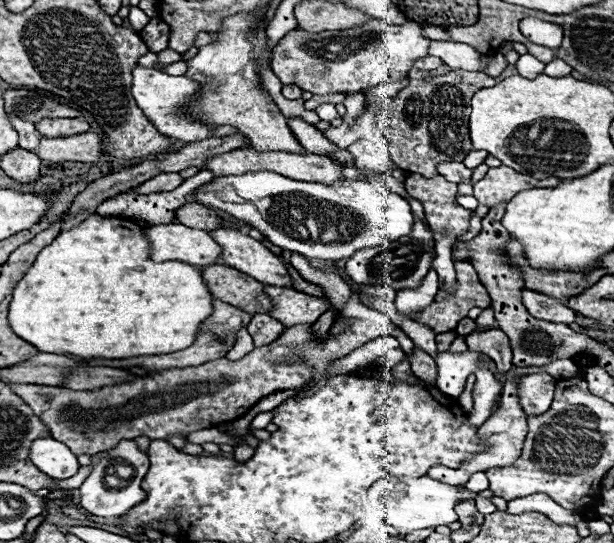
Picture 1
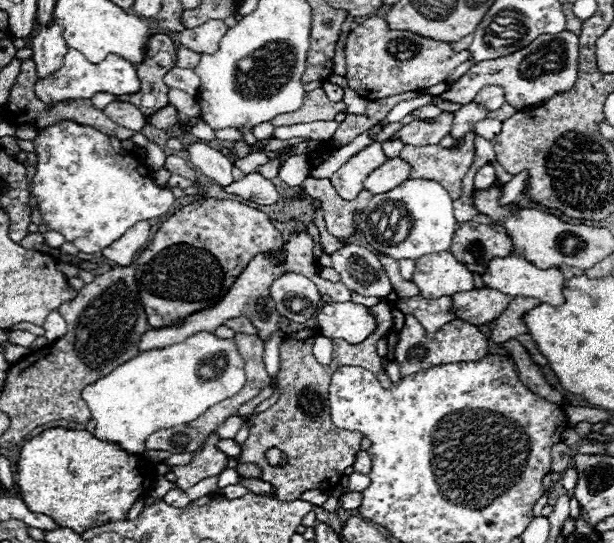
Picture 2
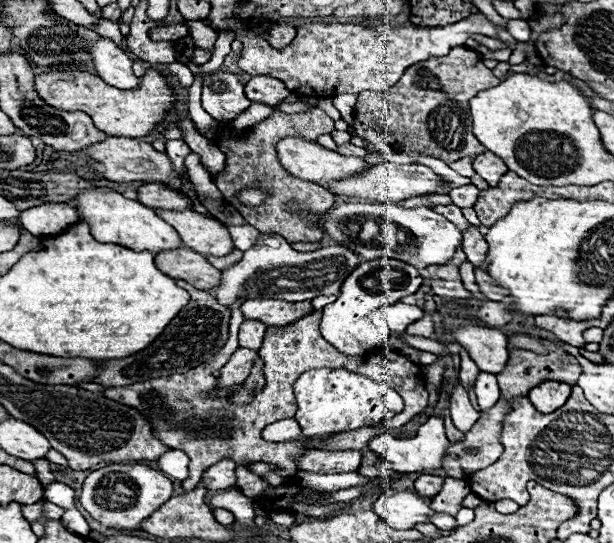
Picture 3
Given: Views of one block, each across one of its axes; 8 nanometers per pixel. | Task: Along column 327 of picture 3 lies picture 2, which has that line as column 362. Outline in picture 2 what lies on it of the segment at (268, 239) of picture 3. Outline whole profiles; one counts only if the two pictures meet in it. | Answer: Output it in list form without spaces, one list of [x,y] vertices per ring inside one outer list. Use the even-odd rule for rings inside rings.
[[[346,244],[332,254],[334,270],[342,276],[342,284],[362,296],[386,298],[392,292],[392,284],[386,276],[378,256],[362,246]]]

